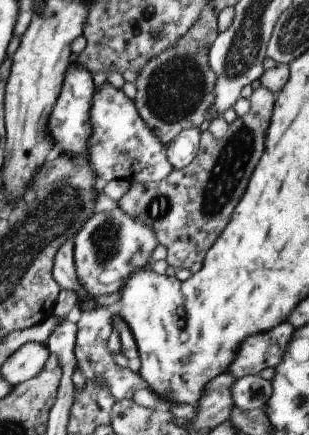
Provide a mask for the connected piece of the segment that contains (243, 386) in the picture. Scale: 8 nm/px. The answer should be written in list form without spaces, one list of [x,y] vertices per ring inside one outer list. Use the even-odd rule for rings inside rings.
[[[260,375],[243,376],[231,386],[231,398],[241,410],[262,409],[272,395],[271,381]]]

